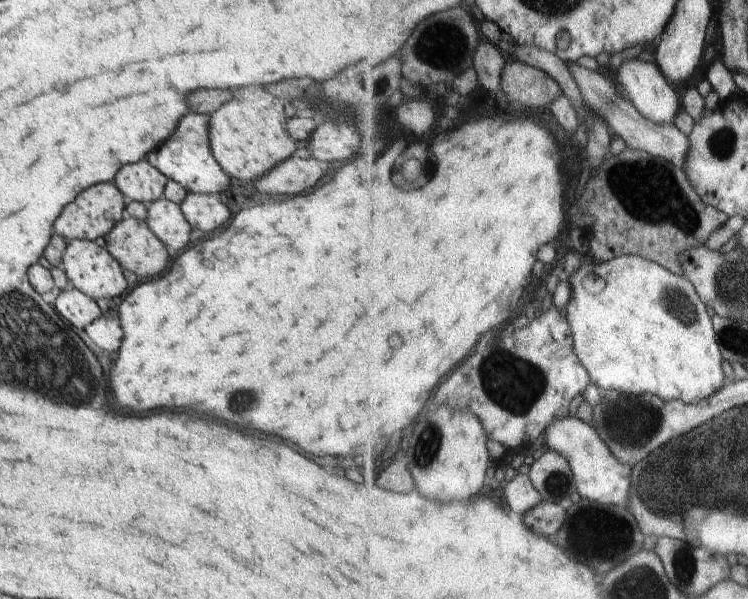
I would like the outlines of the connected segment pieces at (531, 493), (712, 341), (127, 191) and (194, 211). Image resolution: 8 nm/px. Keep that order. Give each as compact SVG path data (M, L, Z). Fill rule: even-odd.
M528 473L518 474L506 487L505 494L512 510L523 516L532 507L545 501L538 487Z
M625 254L616 257L614 260L607 260L596 263L585 262L574 274L567 278L573 286L571 301L567 304L567 315L570 324L573 326L575 344L578 356L582 359L593 376L593 382L598 383L605 389L620 389L628 394L643 395L654 393L660 395L664 400L684 400L688 404L698 404L702 400L709 399L716 392L722 391L731 381L731 374L726 364L726 356L720 350L720 339L714 328L714 313L711 307L706 304L692 280L685 275L677 274L666 268L665 265L648 259L642 255Z
M146 158L121 166L114 178L126 201L138 201L145 205L163 197L167 182L168 178Z
M188 193L179 206L190 226L202 232L214 232L230 218L228 207L217 195Z

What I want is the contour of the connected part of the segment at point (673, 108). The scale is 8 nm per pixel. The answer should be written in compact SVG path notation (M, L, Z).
M639 57L624 61L620 67L620 80L635 105L660 124L674 124L676 117L684 111L683 101L678 90L664 74L658 61L648 62Z

